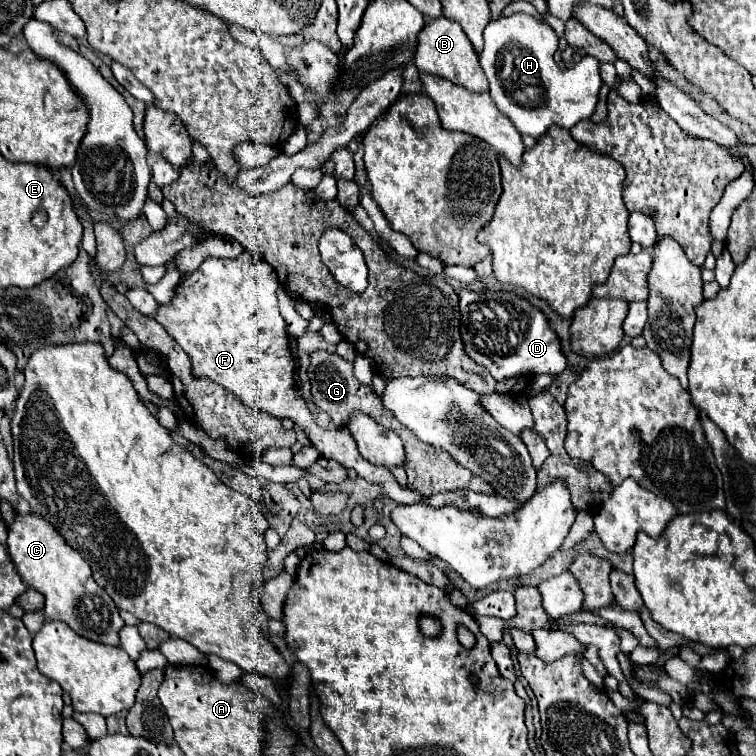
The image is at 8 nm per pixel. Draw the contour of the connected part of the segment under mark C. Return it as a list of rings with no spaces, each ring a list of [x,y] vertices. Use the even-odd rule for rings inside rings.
[[[15,512],[15,520],[7,526],[7,552],[27,586],[45,596],[45,618],[65,622],[83,638],[109,646],[119,644],[123,620],[115,602],[101,586],[95,584],[87,562],[63,540],[63,536],[59,536],[49,520],[35,512]]]

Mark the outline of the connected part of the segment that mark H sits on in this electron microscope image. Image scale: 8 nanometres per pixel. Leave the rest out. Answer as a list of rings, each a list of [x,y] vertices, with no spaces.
[[[515,12],[489,22],[483,30],[483,38],[485,46],[483,52],[479,52],[479,60],[491,84],[489,94],[497,108],[511,118],[519,134],[539,138],[553,124],[571,130],[579,120],[595,112],[597,94],[603,84],[599,60],[585,56],[573,68],[559,68],[553,60],[559,38],[549,24]]]

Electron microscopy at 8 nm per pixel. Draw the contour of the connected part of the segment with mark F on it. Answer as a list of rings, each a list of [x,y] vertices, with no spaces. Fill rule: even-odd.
[[[247,250],[237,258],[205,258],[197,270],[181,276],[173,300],[169,304],[159,304],[151,318],[157,320],[187,352],[195,376],[221,384],[251,408],[269,412],[275,418],[293,420],[303,428],[321,456],[337,460],[345,468],[353,468],[361,478],[379,484],[397,504],[425,500],[427,496],[403,488],[389,470],[367,464],[367,460],[359,456],[357,444],[347,428],[323,430],[313,422],[293,378],[297,366],[289,346],[287,324],[279,314],[277,288],[279,280],[275,270],[267,262],[253,264],[251,252]]]

